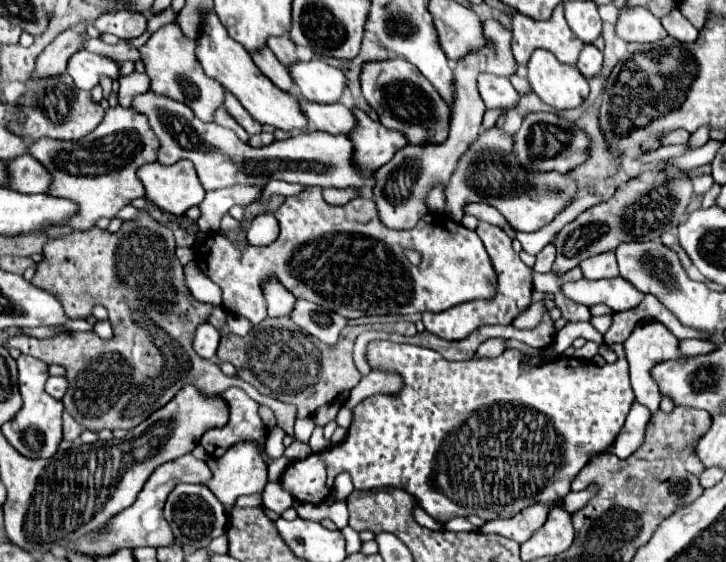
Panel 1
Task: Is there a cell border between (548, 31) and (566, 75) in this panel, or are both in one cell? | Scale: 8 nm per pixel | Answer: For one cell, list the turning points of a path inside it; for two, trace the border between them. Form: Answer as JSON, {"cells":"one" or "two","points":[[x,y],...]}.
{"cells":"two","points":[[524,69],[530,60],[530,55],[539,48],[550,50],[565,64],[576,65]]}

